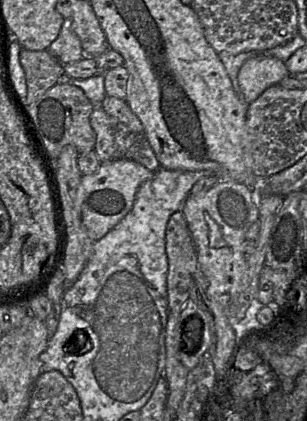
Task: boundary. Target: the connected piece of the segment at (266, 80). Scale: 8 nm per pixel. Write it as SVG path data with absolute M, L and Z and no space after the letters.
M255 56L241 66L238 83L246 103L251 103L267 88L289 75L284 61L275 57Z

